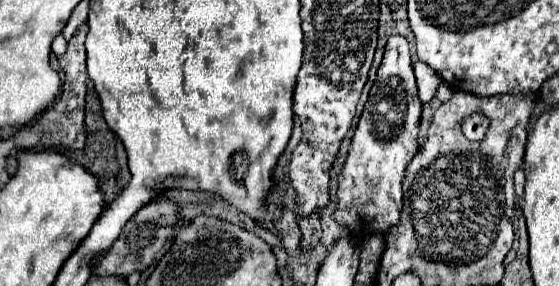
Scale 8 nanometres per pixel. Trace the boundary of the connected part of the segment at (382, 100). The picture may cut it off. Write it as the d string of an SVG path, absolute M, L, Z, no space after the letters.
M391 36L385 46L383 62L377 72L377 80L371 88L369 100L365 102L361 120L357 124L357 130L351 138L351 146L345 158L345 164L339 172L337 178L337 210L335 210L335 222L343 228L347 228L353 236L365 238L371 234L379 234L389 230L401 220L401 210L403 210L403 178L409 162L415 158L419 150L419 126L421 126L421 110L423 106L417 102L417 84L415 84L415 74L411 66L411 54L409 54L409 44L403 36Z

